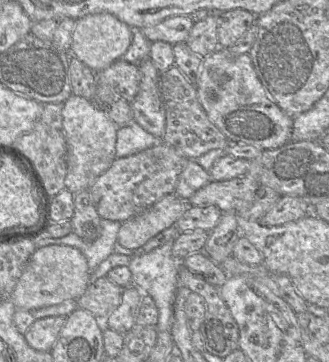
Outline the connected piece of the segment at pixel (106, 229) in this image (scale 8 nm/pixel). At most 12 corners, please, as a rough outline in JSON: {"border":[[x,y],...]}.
{"border":[[102,219],[100,235],[91,243],[75,233],[33,239],[36,248],[67,245],[79,249],[90,271],[114,253],[123,222]]}

